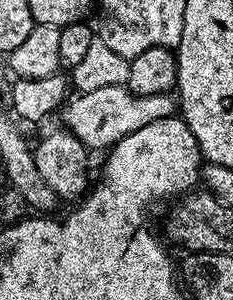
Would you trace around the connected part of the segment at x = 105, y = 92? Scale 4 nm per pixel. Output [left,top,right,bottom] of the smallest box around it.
[62,84,178,151]

